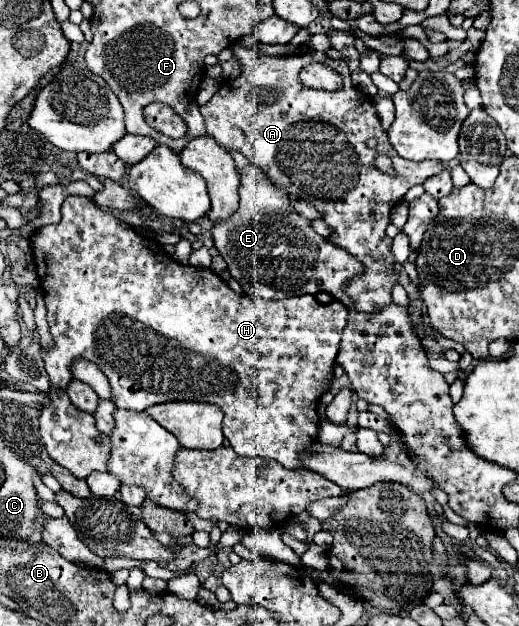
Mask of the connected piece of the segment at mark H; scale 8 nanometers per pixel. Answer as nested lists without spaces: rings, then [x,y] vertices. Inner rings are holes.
[[[68,196],[62,204],[62,220],[56,226],[40,228],[32,236],[32,254],[34,254],[36,272],[40,276],[40,284],[44,290],[44,298],[46,298],[46,308],[48,308],[46,320],[48,320],[50,334],[54,340],[54,346],[42,348],[40,354],[44,360],[46,374],[50,378],[50,386],[54,390],[64,390],[72,382],[72,362],[84,358],[84,360],[94,362],[96,366],[102,366],[102,372],[108,376],[110,386],[112,386],[112,400],[118,408],[142,412],[148,406],[162,404],[162,402],[180,402],[180,400],[208,402],[208,404],[218,406],[224,412],[222,432],[230,440],[230,446],[234,448],[236,454],[248,456],[248,458],[250,456],[272,458],[280,462],[284,468],[302,466],[302,454],[318,440],[320,398],[324,392],[330,390],[334,382],[334,362],[338,354],[340,332],[344,330],[344,324],[348,320],[348,310],[342,304],[336,304],[336,302],[320,304],[314,296],[294,296],[294,298],[284,298],[284,300],[264,300],[264,298],[246,296],[246,294],[240,296],[216,272],[176,262],[156,240],[144,234],[138,234],[126,226],[120,226],[114,214],[100,210],[90,198],[80,198],[80,196]],[[192,356],[198,358],[198,364],[196,362],[190,364]]]

